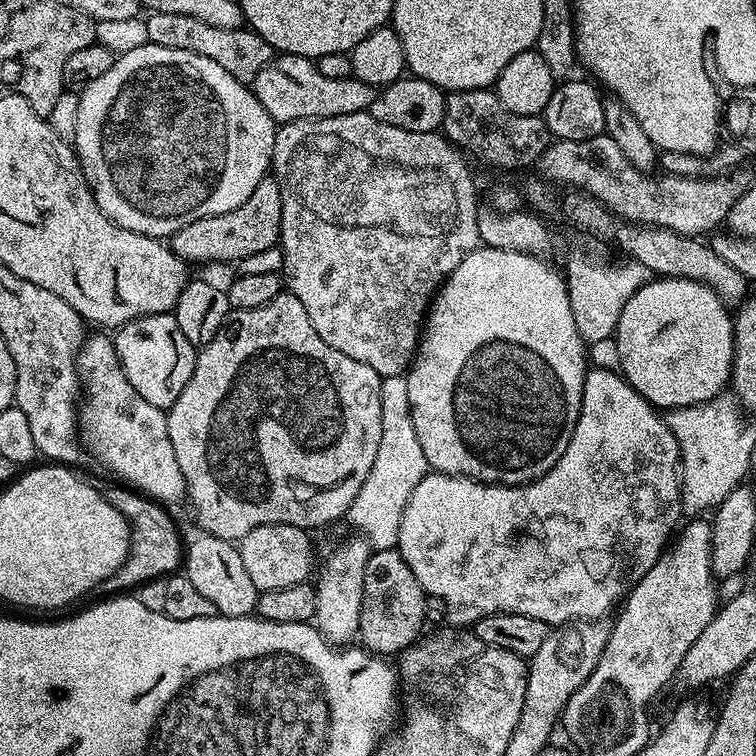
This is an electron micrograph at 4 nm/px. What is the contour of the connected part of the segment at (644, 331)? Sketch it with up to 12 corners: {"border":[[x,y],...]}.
{"border":[[681,276],[618,318],[619,371],[657,410],[729,387],[734,334]]}

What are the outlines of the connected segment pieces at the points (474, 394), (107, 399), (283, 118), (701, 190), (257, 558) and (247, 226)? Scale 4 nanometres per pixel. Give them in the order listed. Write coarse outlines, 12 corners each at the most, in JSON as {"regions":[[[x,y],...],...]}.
{"regions":[[[478,246],[406,373],[433,472],[531,484],[570,446],[568,286]],[[89,335],[78,436],[113,477],[173,506],[186,496],[165,409]],[[277,55],[252,79],[277,125],[367,112],[357,76],[326,78]],[[609,136],[549,143],[543,179],[631,224],[703,237],[750,190],[725,176],[656,176]],[[254,526],[238,542],[257,593],[313,575],[298,526]],[[269,174],[234,210],[170,238],[178,259],[239,262],[280,243],[282,190]]]}

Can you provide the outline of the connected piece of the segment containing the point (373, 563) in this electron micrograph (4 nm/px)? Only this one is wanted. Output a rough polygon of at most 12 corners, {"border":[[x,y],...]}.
{"border":[[399,548],[366,563],[358,640],[392,658],[426,628]]}

